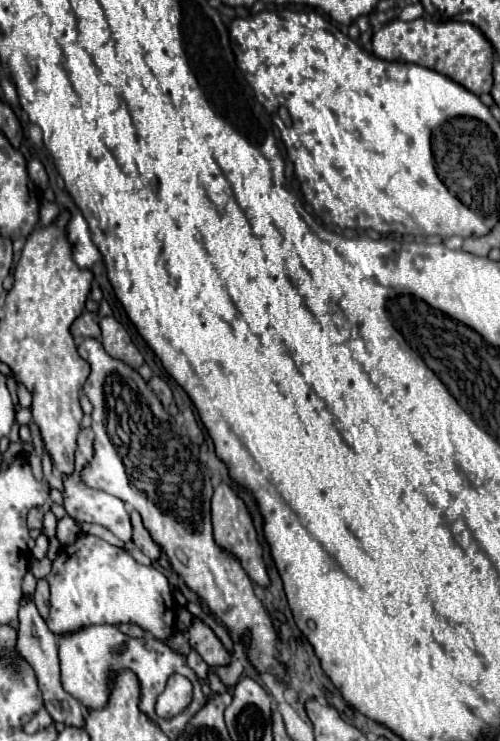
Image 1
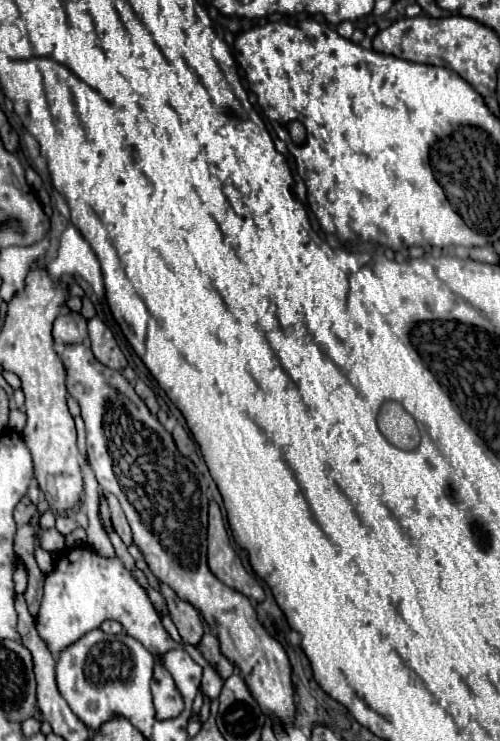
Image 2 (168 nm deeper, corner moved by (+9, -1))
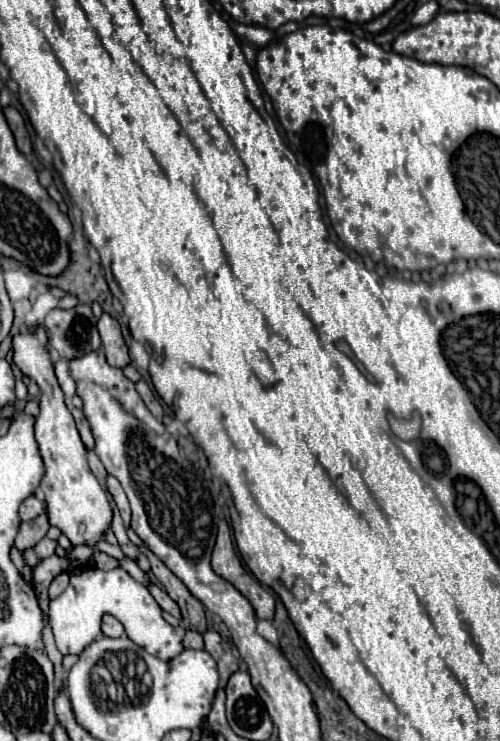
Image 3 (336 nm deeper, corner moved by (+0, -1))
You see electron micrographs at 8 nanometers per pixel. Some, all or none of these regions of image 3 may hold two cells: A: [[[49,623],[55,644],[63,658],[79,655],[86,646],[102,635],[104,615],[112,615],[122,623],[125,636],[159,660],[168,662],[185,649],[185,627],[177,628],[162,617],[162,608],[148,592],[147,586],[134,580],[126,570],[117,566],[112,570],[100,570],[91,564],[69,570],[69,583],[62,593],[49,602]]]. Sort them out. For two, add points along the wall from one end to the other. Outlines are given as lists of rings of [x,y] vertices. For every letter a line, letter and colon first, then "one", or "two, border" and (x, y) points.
A: one

